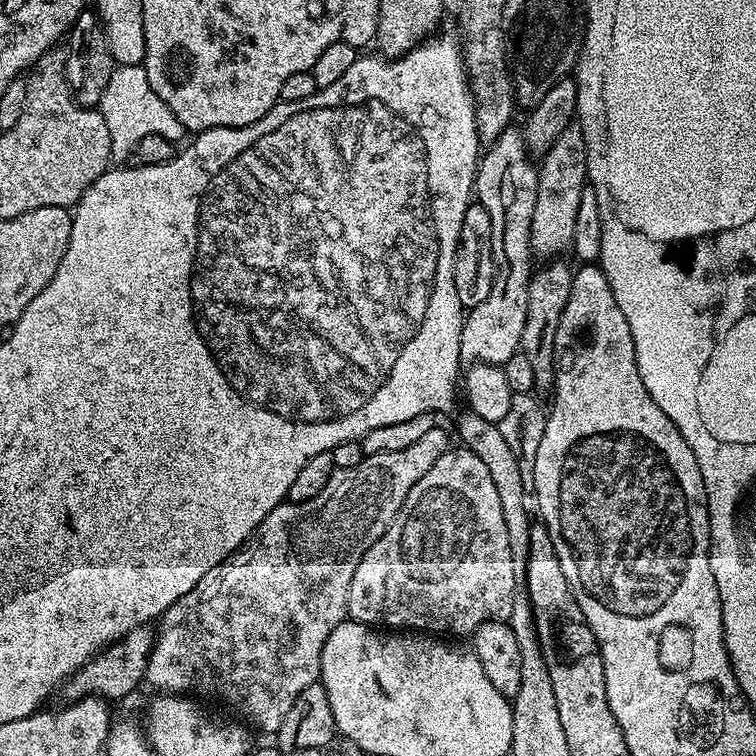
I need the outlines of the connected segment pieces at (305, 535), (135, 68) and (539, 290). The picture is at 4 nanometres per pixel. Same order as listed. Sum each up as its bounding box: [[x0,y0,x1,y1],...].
[[146,426,449,734],[98,64,186,162],[520,258,574,390]]

